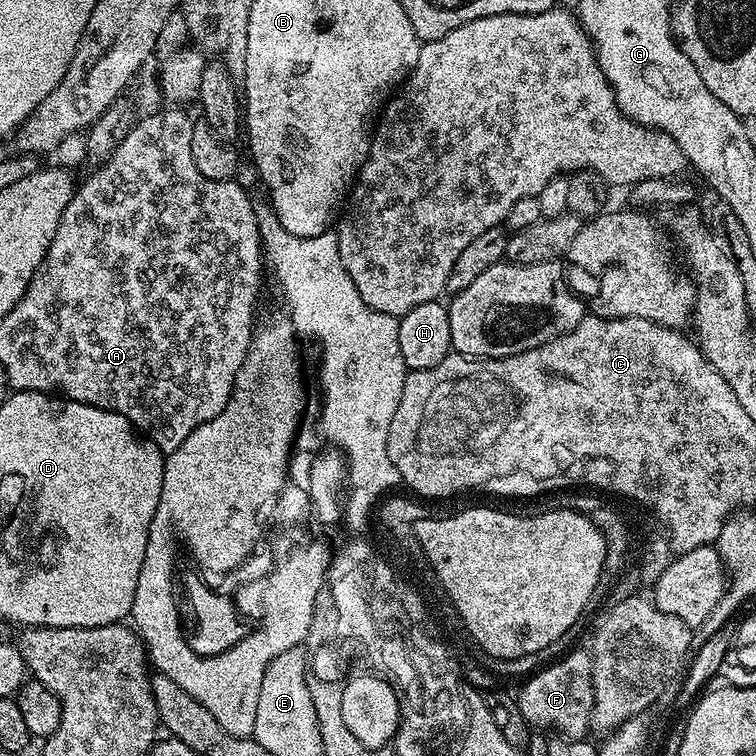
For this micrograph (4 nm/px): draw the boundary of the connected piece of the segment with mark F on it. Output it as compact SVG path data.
M569 651L552 660L547 666L533 672L523 681L518 703L526 722L536 730L561 728L569 740L582 740L592 727L594 686L592 685L592 658L587 651Z

